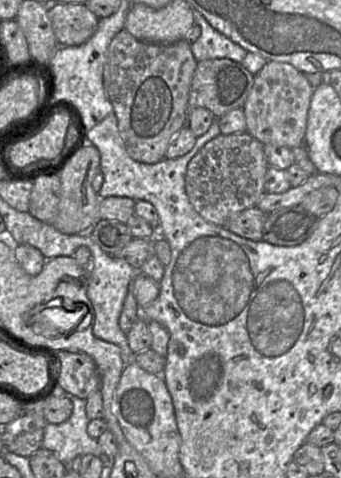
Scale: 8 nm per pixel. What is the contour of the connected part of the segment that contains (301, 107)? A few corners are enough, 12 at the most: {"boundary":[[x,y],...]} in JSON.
{"boundary":[[267,61],[243,106],[261,143],[304,145],[314,87]]}

